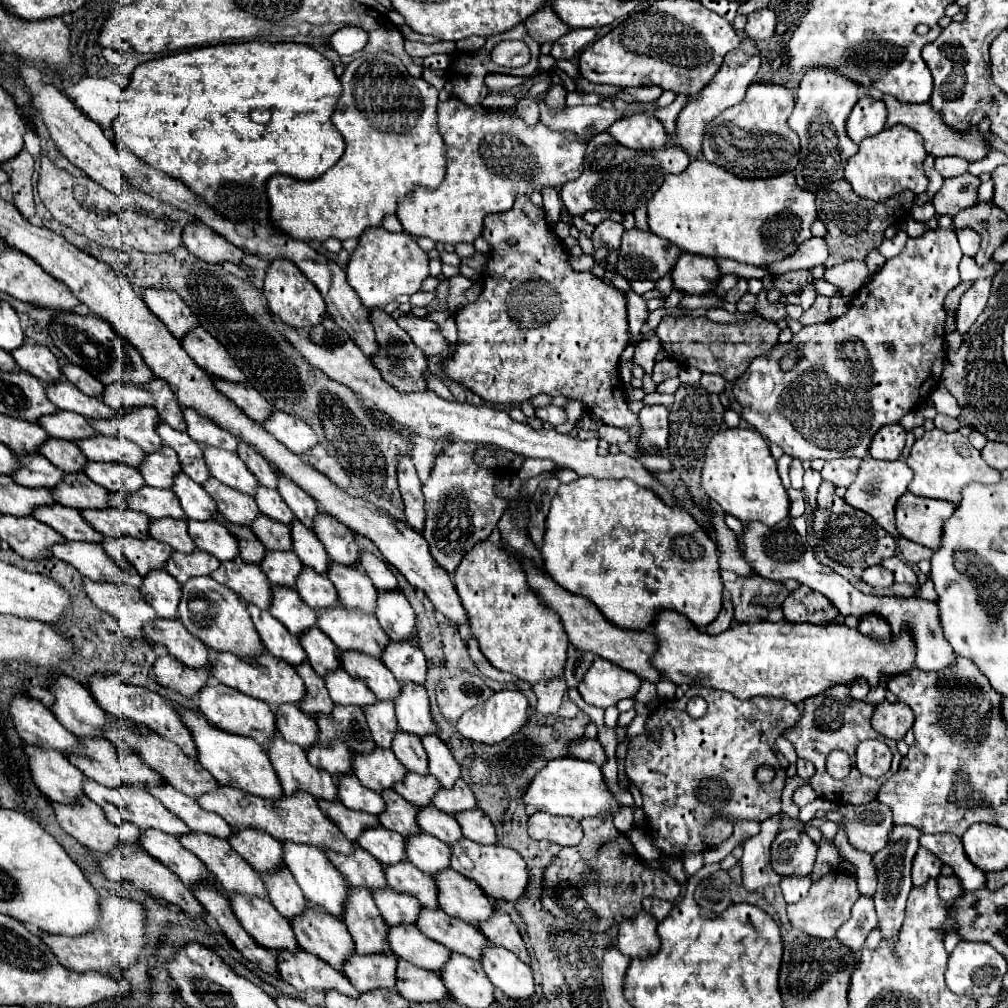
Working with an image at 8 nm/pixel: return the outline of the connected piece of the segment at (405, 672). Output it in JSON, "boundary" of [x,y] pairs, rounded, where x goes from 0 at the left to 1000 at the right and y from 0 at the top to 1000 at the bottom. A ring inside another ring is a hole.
{"boundary":[[[388,635],[386,643],[382,643],[382,651],[378,655],[396,677],[412,677],[412,679],[422,677],[424,655],[412,639],[408,639],[408,637],[390,639],[390,635]]]}

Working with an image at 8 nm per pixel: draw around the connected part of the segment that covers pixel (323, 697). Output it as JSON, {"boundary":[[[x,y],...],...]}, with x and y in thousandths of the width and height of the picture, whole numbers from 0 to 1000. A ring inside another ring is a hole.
{"boundary":[[[303,655],[303,659],[299,659],[299,663],[293,663],[295,669],[301,673],[305,688],[303,694],[299,694],[299,698],[295,698],[303,708],[313,710],[314,706],[320,708],[328,708],[330,704],[330,694],[326,692],[326,687],[322,683],[322,677],[311,667],[311,663],[307,663],[307,657]]]}

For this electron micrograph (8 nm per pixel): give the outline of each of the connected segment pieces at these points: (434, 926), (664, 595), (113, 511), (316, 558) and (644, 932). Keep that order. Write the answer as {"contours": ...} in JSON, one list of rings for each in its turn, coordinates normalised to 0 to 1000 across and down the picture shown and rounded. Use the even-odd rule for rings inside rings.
{"contours":[[[[418,899],[418,909],[414,909],[412,919],[428,933],[443,938],[447,944],[461,946],[469,952],[477,952],[477,944],[483,938],[483,933],[473,919],[443,909],[436,901],[428,903]]],[[[584,472],[555,482],[541,516],[537,550],[543,567],[557,583],[586,595],[602,617],[618,625],[644,623],[656,605],[670,605],[695,625],[707,617],[715,605],[717,577],[713,571],[711,540],[693,524],[684,508],[660,500],[652,490],[624,474],[592,476]]],[[[100,504],[80,508],[80,512],[86,516],[88,522],[92,522],[102,532],[132,532],[132,534],[146,534],[148,524],[148,512],[134,508],[134,506],[118,506],[118,504]]],[[[295,514],[291,516],[291,520],[287,524],[289,524],[291,548],[299,554],[299,558],[303,562],[309,562],[314,567],[322,569],[326,563],[326,552],[324,552],[320,540],[314,536],[313,528],[303,524],[303,520],[299,520]]],[[[636,903],[630,911],[616,915],[612,938],[618,946],[626,950],[642,950],[652,944],[654,937],[652,915],[644,905]]]]}

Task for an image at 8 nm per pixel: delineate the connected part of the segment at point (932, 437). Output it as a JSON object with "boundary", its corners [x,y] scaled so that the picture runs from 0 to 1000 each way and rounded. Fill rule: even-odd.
{"boundary":[[[924,427],[918,429],[916,435],[908,437],[904,450],[900,452],[900,462],[906,466],[906,476],[902,480],[902,488],[908,492],[918,494],[930,494],[930,496],[941,496],[945,500],[951,500],[953,486],[961,478],[973,478],[973,480],[987,480],[991,478],[991,468],[977,460],[973,454],[973,448],[967,446],[961,437],[953,429],[936,429],[936,427]]]}

